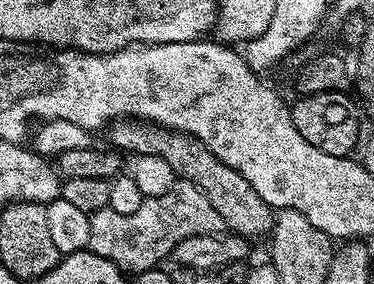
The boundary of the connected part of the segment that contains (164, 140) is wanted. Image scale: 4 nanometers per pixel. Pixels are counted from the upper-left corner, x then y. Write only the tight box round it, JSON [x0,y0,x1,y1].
[111,119,274,241]

